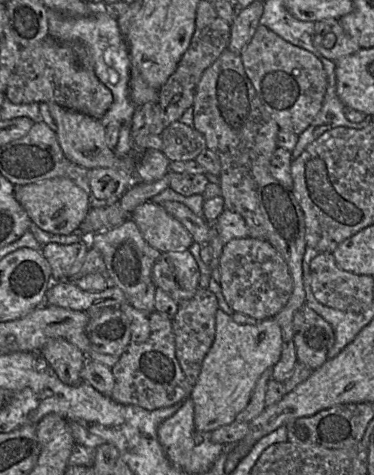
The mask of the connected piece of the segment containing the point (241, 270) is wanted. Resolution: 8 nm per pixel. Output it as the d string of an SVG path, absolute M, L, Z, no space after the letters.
M247 237L235 238L223 246L219 258L220 287L234 312L258 321L273 318L287 303L293 291L290 270L276 249L267 241Z

